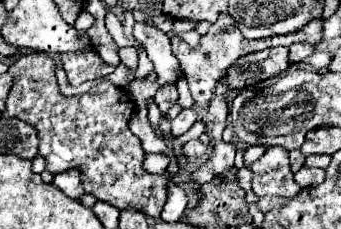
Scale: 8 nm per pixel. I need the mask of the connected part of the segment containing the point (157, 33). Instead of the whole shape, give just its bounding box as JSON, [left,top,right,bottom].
[132,23,180,85]

